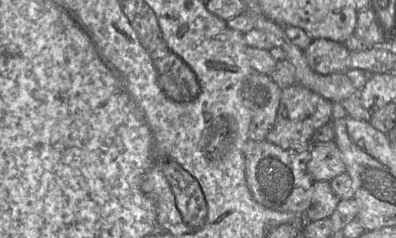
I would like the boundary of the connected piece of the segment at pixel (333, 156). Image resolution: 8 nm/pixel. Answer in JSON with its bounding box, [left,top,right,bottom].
[307,141,346,182]

